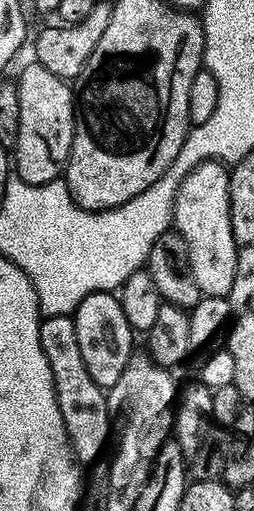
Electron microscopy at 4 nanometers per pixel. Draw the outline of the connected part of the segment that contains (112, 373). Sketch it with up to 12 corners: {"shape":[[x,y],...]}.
{"shape":[[115,292],[71,314],[86,371],[110,391],[134,356]]}

